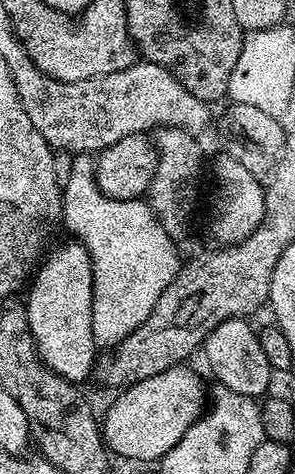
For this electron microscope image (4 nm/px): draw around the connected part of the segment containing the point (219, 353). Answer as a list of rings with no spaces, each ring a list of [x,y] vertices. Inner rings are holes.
[[[242,317],[219,321],[206,335],[202,354],[208,360],[213,375],[224,384],[223,388],[227,392],[260,399],[269,392],[268,384],[272,381],[274,370],[266,359],[266,351],[262,351],[259,332],[255,328],[252,330],[250,322]]]

